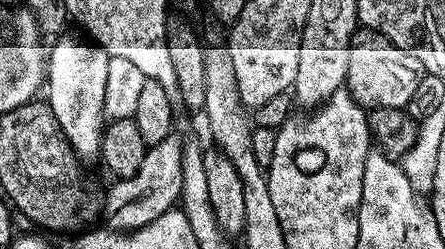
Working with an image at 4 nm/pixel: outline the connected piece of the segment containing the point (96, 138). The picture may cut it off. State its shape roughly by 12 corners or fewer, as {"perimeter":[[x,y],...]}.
{"perimeter":[[67,31],[44,97],[66,144],[99,156],[111,56]]}

